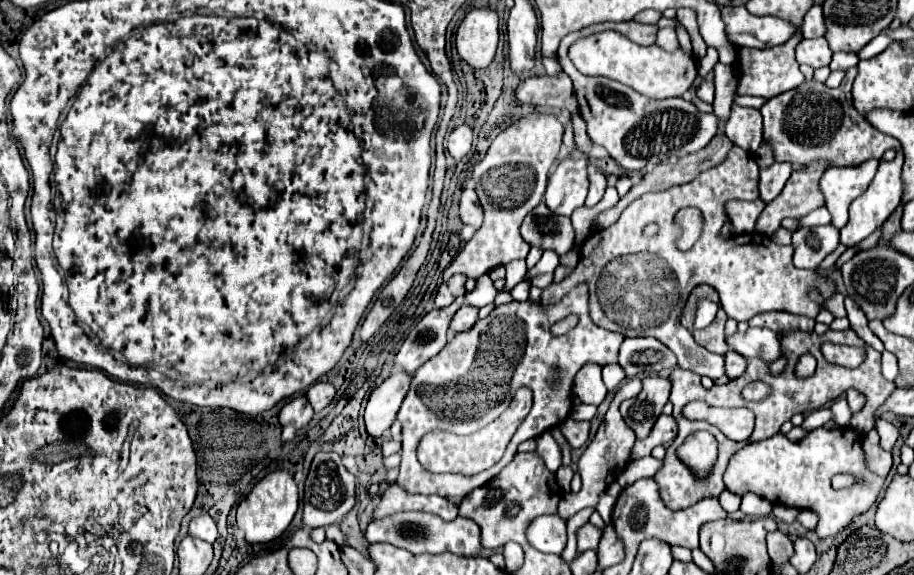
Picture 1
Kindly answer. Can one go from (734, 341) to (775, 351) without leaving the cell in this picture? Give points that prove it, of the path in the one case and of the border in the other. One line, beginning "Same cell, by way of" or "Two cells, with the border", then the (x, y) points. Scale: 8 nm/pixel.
Same cell, by way of (759, 338)

